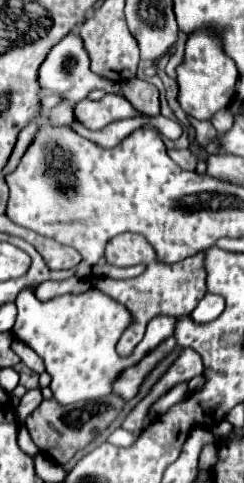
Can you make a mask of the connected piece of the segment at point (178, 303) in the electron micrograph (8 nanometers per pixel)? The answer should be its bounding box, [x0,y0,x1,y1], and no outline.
[99,253,205,355]

